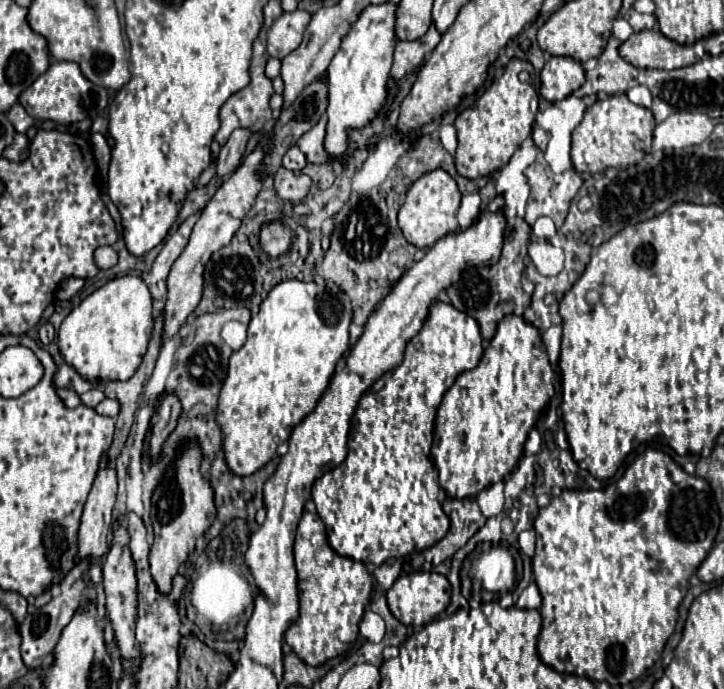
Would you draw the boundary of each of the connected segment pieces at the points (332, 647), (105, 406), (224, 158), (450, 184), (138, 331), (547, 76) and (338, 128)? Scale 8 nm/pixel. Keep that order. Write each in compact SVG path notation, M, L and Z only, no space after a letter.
M309 511L303 513L295 535L295 567L299 575L299 619L287 629L285 641L305 665L317 667L345 653L357 639L373 579L361 561L341 557L329 547L323 521Z
M103 399L97 407L95 407L95 411L97 413L101 413L101 415L107 415L107 417L117 417L117 413L119 413L119 403L115 401L115 399Z
M239 127L231 133L231 137L227 139L225 145L221 145L221 151L219 151L219 165L217 165L217 175L231 175L237 165L241 163L241 157L245 153L245 147L247 147L247 141L251 137L251 129L245 129L245 127Z
M435 169L435 171L425 173L423 177L419 177L411 185L411 189L405 197L405 203L399 209L399 227L405 235L405 239L419 249L429 249L439 237L445 237L447 233L457 231L459 229L457 209L459 209L460 202L459 187L447 171Z
M125 275L107 281L83 299L59 327L59 351L67 365L91 381L127 381L139 367L153 329L153 299L141 277Z
M551 57L541 71L539 93L555 103L577 91L585 83L585 71L579 61L571 57Z
M381 3L369 5L351 31L345 35L339 53L331 59L327 69L327 83L329 83L329 107L327 107L327 135L323 147L329 157L339 159L349 151L351 139L347 131L367 127L385 107L387 101L387 79L393 65L393 51L395 51L395 5Z

